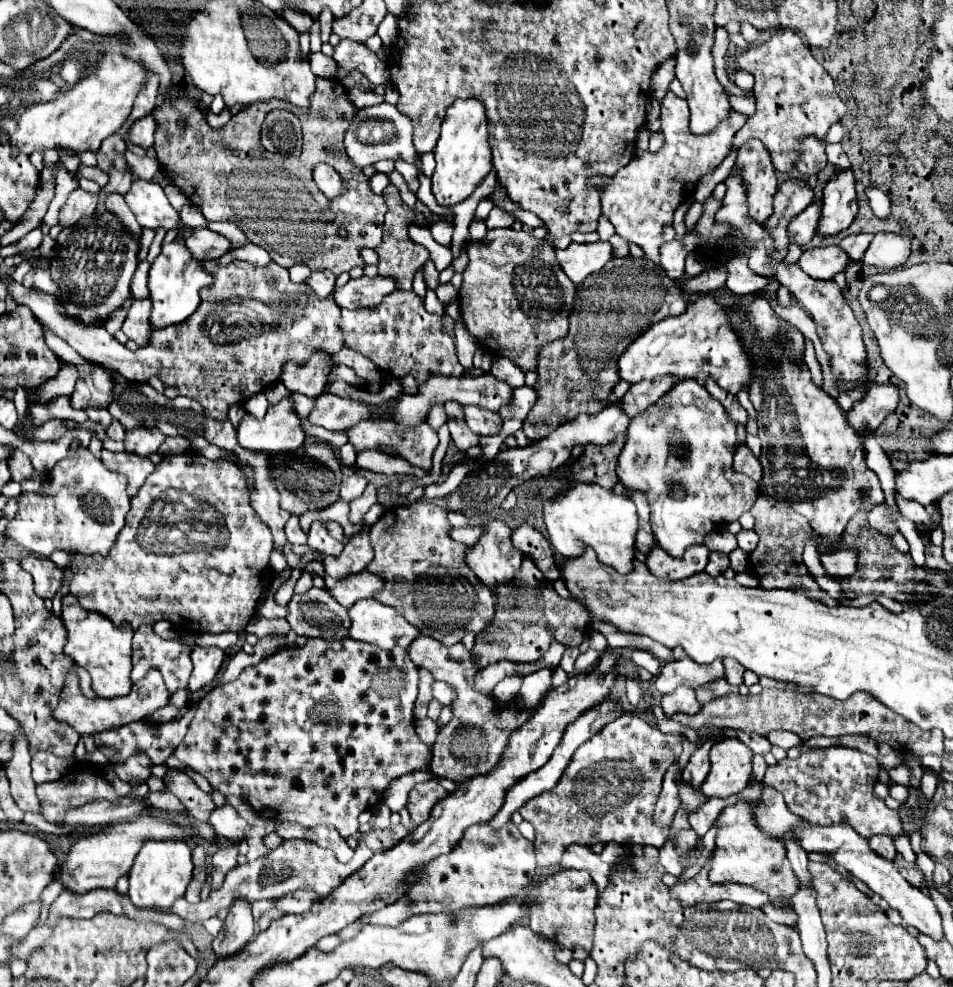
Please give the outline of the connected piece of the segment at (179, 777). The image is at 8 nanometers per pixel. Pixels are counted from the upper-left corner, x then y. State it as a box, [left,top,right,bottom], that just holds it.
[164,770,216,822]

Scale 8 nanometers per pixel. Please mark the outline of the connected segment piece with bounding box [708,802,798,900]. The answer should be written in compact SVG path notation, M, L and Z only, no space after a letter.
M738 802L734 806L724 808L716 820L716 826L718 826L716 850L714 850L710 874L708 874L708 880L712 884L736 882L736 884L752 886L768 894L770 900L794 896L794 892L798 890L798 880L786 858L784 844L782 840L766 838L766 834L756 826L750 802Z

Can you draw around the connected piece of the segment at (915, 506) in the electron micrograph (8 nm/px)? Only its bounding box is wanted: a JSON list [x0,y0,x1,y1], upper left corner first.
[896,494,930,524]

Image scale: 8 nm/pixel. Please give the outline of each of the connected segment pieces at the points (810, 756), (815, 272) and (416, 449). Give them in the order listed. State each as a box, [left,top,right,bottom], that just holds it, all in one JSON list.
[[762,746,904,838],[798,246,850,280],[348,418,438,472]]

